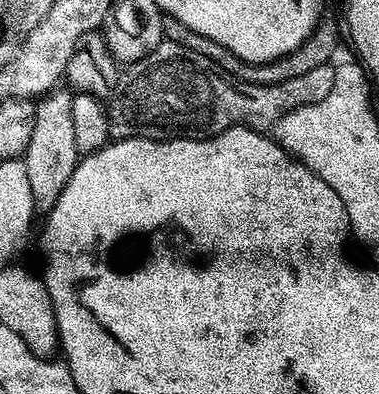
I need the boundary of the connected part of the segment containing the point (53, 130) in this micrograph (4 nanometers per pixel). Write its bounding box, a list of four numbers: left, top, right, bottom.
[22,89,79,212]

